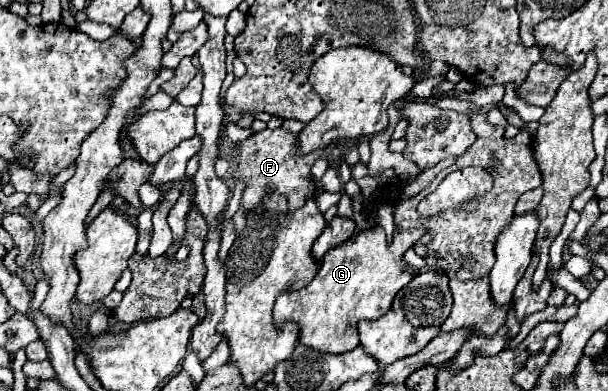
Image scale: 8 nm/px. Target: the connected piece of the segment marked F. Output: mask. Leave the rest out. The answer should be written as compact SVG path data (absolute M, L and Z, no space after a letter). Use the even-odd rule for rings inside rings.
M275 128L275 130L261 130L251 134L247 140L237 144L237 152L239 152L239 162L235 168L235 182L241 180L245 184L243 190L243 198L241 198L241 208L245 210L245 214L249 214L251 210L255 210L255 206L259 206L261 198L267 194L267 188L273 188L275 192L283 194L287 198L287 208L297 210L299 206L303 206L307 202L307 198L313 198L313 194L317 192L317 184L311 176L311 166L317 158L321 158L321 150L315 150L311 154L299 156L295 152L295 134L283 130L283 128Z

